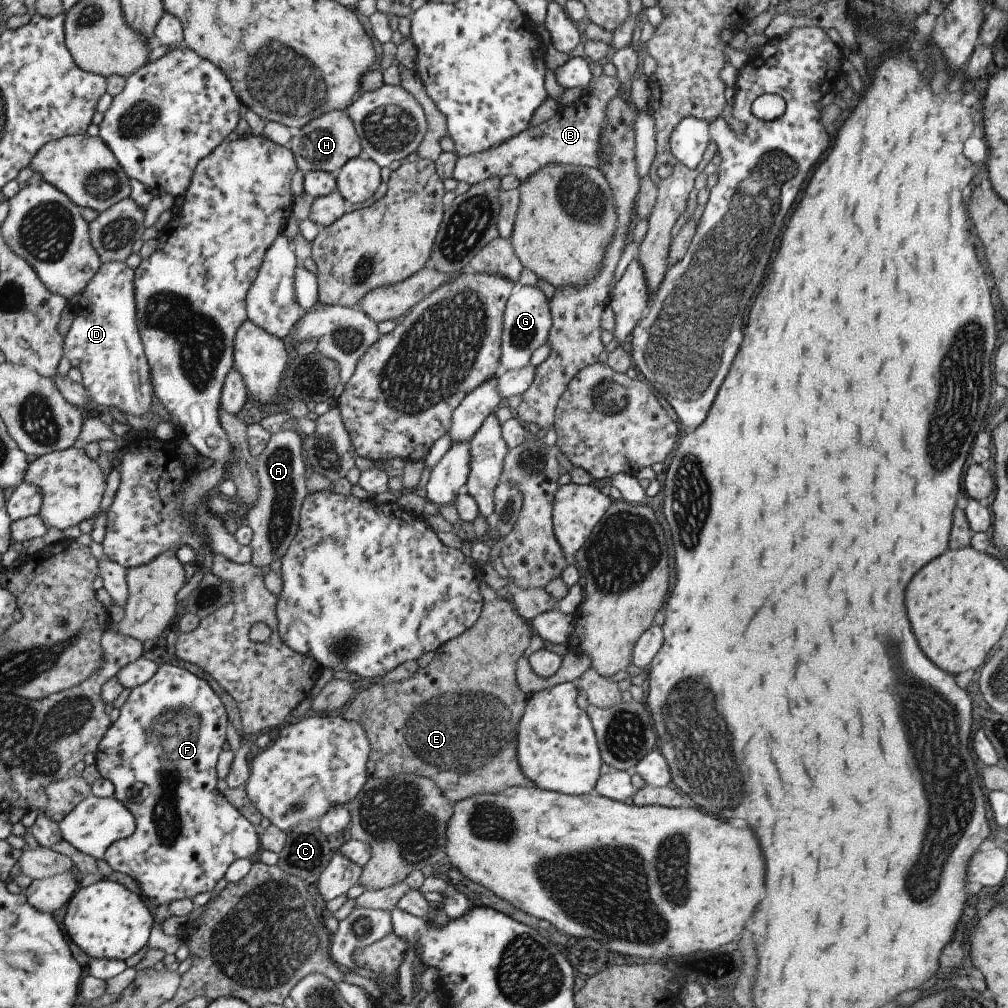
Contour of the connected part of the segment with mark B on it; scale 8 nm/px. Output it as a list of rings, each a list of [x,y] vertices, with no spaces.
[[[603,74],[597,80],[592,78],[590,81],[593,88],[592,97],[580,96],[575,100],[574,106],[564,106],[559,108],[558,111],[553,114],[549,120],[545,120],[542,124],[537,124],[533,128],[527,128],[519,135],[511,138],[509,141],[478,153],[477,155],[468,155],[465,157],[457,157],[455,162],[455,168],[451,172],[451,179],[456,181],[463,181],[469,185],[475,185],[476,183],[495,178],[499,181],[503,176],[513,176],[519,181],[519,183],[525,183],[532,175],[535,175],[538,171],[546,168],[550,165],[574,165],[575,167],[586,167],[599,169],[602,166],[604,160],[602,156],[602,144],[600,143],[600,135],[602,129],[606,126],[606,109],[607,104],[620,94],[619,80],[616,77],[607,77]]]

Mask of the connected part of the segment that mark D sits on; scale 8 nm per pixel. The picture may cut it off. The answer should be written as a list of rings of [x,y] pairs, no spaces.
[[[124,261],[101,263],[79,296],[79,312],[62,338],[62,356],[79,370],[80,384],[88,398],[95,406],[116,408],[118,418],[121,413],[147,414],[153,395],[149,366],[136,326],[133,276],[134,270],[127,268]]]

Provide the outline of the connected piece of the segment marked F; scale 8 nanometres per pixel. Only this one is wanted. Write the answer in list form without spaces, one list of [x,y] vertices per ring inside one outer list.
[[[159,664],[158,670],[152,678],[147,680],[146,684],[131,689],[131,693],[127,696],[127,700],[119,708],[119,716],[117,720],[110,724],[107,731],[103,734],[96,752],[94,753],[94,764],[99,771],[101,777],[108,780],[113,785],[112,796],[118,799],[127,808],[127,811],[134,819],[134,832],[125,839],[117,840],[109,846],[103,854],[102,860],[109,865],[112,871],[120,872],[129,876],[133,882],[136,882],[144,896],[155,909],[159,906],[169,906],[171,902],[182,899],[192,901],[195,896],[200,893],[210,893],[215,884],[224,878],[225,872],[228,870],[229,864],[238,859],[254,859],[259,852],[259,829],[255,828],[242,816],[221,793],[217,791],[217,776],[215,766],[217,758],[222,750],[221,746],[226,741],[226,713],[217,694],[209,688],[205,680],[197,678],[193,672],[188,672],[185,668],[181,669],[171,664]]]

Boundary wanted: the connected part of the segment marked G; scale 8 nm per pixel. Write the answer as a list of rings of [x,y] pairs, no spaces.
[[[515,286],[504,307],[498,366],[500,371],[521,368],[530,362],[533,350],[545,345],[552,326],[548,299],[536,287]]]

